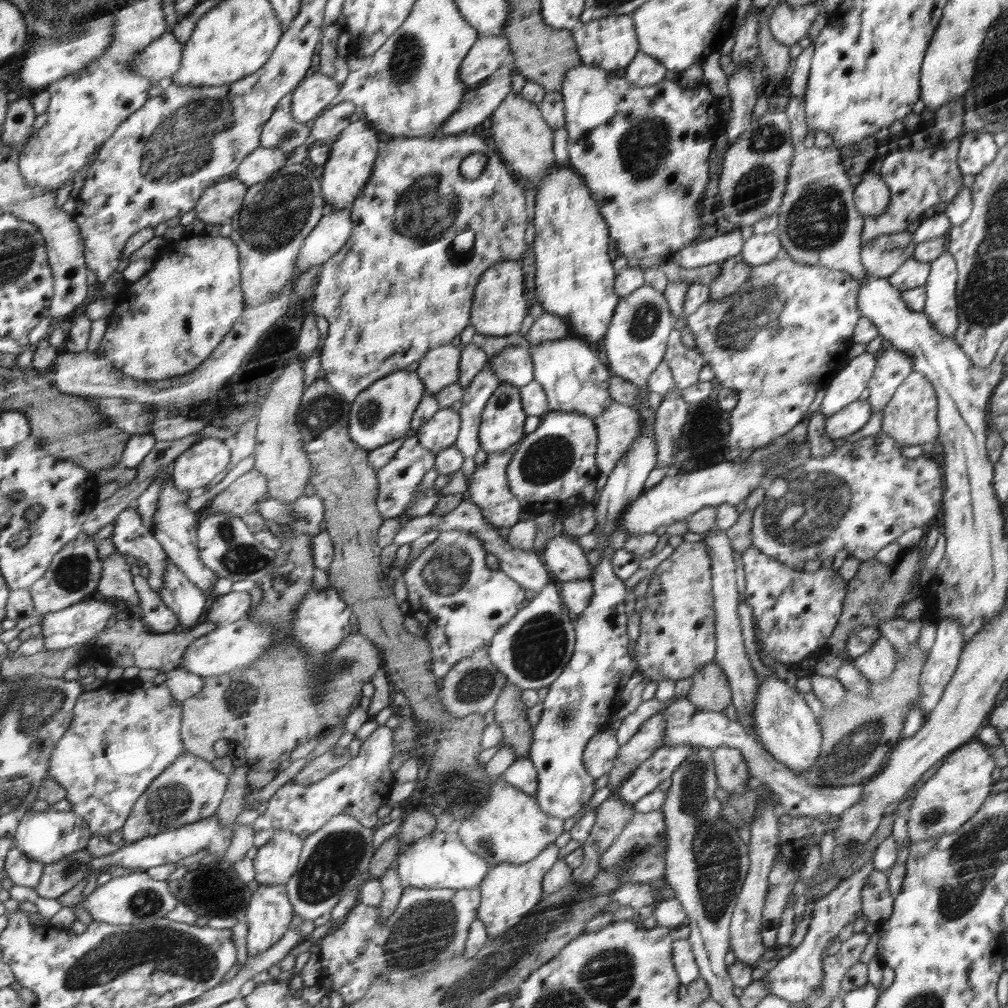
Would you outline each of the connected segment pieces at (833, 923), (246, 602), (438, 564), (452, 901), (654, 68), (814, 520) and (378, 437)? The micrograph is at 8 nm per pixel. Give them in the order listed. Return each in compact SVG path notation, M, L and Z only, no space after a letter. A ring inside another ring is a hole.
M872 857L858 871L846 879L841 879L826 896L815 903L813 916L809 923L807 933L800 943L788 956L779 959L776 966L766 973L763 980L768 984L768 990L772 996L778 996L788 1003L796 1004L806 1000L823 980L823 968L821 960L828 946L837 938L838 932L843 926L857 919L856 914L861 912L862 899L860 890L866 884L866 878L870 878L870 872L875 870L872 865Z
M231 592L219 597L219 602L208 610L205 621L214 621L223 627L246 617L251 606L252 596L248 592Z
M454 529L443 532L434 540L409 566L407 561L411 554L409 546L400 546L396 552L392 568L397 566L402 571L404 584L408 589L409 617L415 618L427 628L427 639L433 645L434 676L444 679L452 669L474 652L488 648L493 636L506 626L518 613L518 604L524 598L524 588L503 571L490 570L486 566L485 542L479 540L472 532Z
M410 887L403 890L401 900L394 909L394 914L384 921L380 918L380 908L370 905L358 904L349 913L346 921L337 930L327 933L320 940L321 950L320 973L316 985L325 989L329 994L336 992L342 996L344 1007L352 1007L358 1003L364 994L368 994L372 983L378 978L388 980L390 984L404 984L427 971L435 970L446 960L455 959L462 955L465 943L468 942L469 931L472 930L473 921L477 919L477 910L480 906L481 890L479 888L434 888Z
M641 51L626 67L625 80L630 80L638 87L648 87L661 83L669 71L656 58L643 54Z
M880 431L874 435L861 438L858 441L844 443L842 446L838 446L832 450L828 456L818 456L818 458L809 456L799 467L788 470L779 479L770 482L766 486L763 501L754 509L753 546L756 549L760 549L767 557L781 561L791 568L803 567L810 560L820 559L820 561L823 561L828 557L835 557L836 553L843 548L848 551L848 558L852 556L853 558L858 558L861 562L866 562L870 558L875 558L876 554L884 546L888 546L890 542L894 542L908 528L912 529L914 526L922 527L925 525L938 512L938 508L943 505L942 496L945 496L945 492L942 492L942 474L940 474L940 468L936 466L936 462L926 460L926 454L914 459L906 457L903 453L903 446L898 444L893 437L886 436L884 432Z
M400 371L378 379L374 388L365 388L358 400L354 399L350 409L350 436L363 449L374 450L388 442L404 438L412 431L413 415L426 395L425 382L416 371Z

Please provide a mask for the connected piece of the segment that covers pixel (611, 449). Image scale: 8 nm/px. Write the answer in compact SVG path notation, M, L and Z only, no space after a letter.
M613 400L596 420L600 442L597 444L597 467L607 475L618 464L618 458L630 450L632 442L644 430L640 413L633 407Z

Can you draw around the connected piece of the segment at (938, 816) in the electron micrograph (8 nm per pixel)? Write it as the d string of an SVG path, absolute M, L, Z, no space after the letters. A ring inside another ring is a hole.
M975 736L968 743L964 743L953 751L944 764L938 768L936 774L926 781L926 784L917 791L908 810L907 831L909 841L912 843L924 842L926 839L940 838L949 835L964 826L966 822L973 819L980 811L982 804L990 796L990 784L992 784L992 770L994 770L995 758L988 748L982 746L982 741Z

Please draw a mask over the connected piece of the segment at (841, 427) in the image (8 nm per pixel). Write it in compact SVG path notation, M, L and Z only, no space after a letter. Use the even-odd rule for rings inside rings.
M857 400L850 403L848 407L842 408L837 414L830 415L825 419L826 436L831 441L838 438L848 437L854 432L858 432L873 413L873 406L868 400Z

